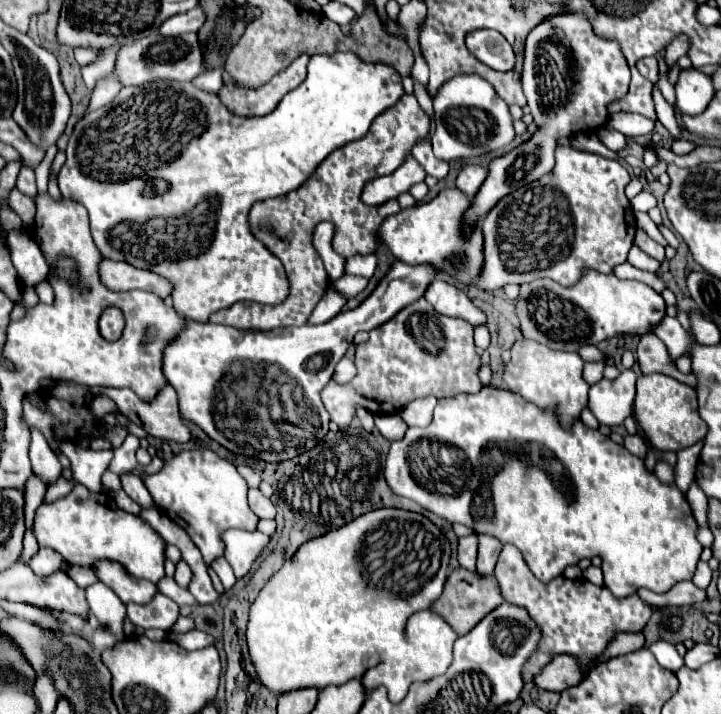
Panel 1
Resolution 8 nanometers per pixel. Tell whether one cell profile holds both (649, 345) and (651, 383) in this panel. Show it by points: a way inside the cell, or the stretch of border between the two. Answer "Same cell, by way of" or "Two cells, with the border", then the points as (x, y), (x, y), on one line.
Two cells, with the border (643, 375), (658, 373), (661, 375), (671, 376), (673, 379), (678, 380), (679, 383), (688, 384), (689, 387), (696, 389)

